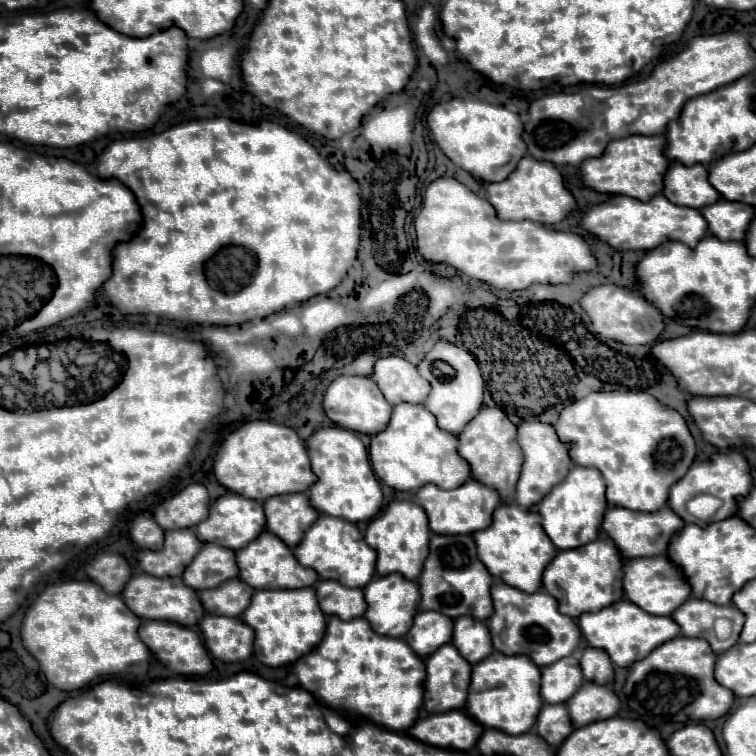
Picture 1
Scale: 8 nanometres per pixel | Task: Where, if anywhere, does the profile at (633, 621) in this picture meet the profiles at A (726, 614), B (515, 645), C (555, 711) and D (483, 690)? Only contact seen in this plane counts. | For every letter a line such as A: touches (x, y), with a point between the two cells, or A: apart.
A: touches (677, 623)
B: touches (580, 630)
C: apart
D: apart

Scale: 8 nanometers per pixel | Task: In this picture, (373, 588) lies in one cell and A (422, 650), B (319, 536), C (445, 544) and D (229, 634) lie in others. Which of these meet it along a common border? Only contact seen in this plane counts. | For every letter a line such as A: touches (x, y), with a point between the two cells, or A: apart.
A: touches (412, 623)
B: touches (370, 580)
C: touches (420, 593)
D: apart

